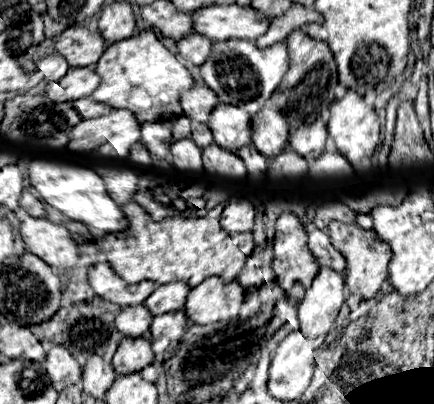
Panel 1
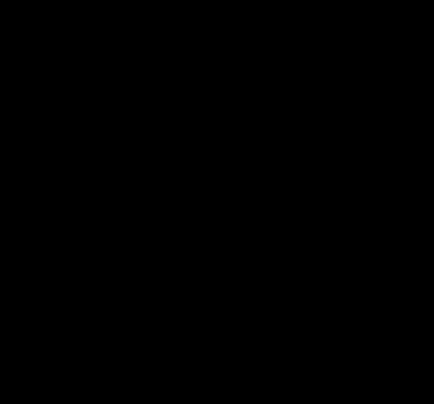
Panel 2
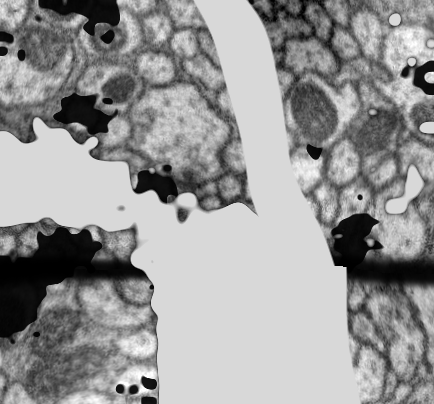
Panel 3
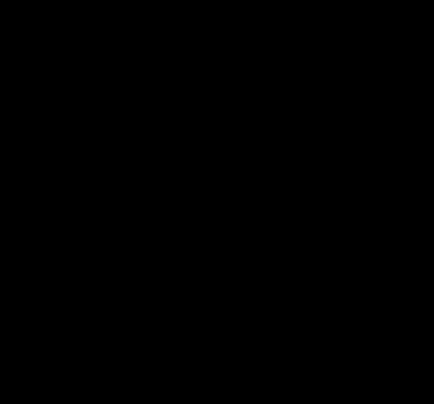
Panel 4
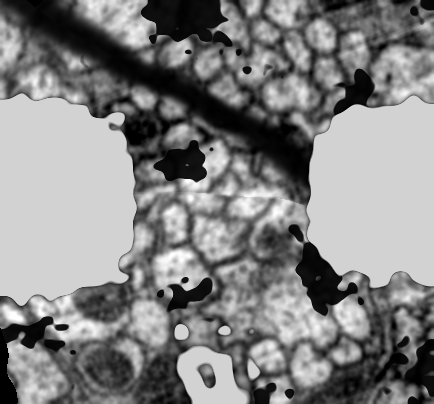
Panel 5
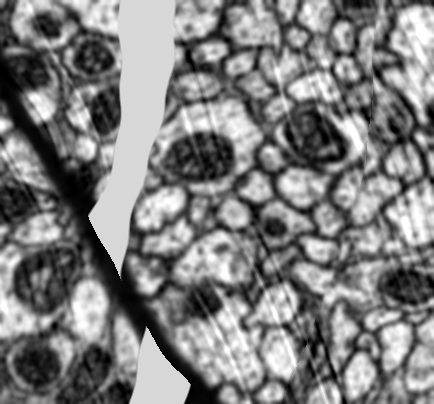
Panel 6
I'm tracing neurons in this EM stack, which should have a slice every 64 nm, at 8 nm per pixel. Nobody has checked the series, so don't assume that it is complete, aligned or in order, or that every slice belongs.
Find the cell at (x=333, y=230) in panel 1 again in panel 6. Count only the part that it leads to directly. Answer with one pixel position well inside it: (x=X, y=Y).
(x=397, y=338)

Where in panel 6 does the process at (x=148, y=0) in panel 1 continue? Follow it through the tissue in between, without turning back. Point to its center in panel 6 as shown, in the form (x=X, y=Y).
(x=240, y=63)

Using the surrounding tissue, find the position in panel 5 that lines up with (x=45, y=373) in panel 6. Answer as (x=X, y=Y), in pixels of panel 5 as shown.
(x=119, y=372)

